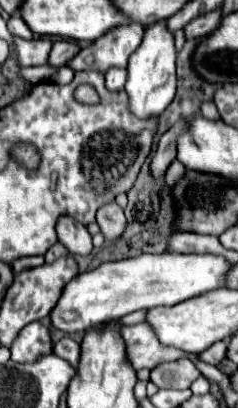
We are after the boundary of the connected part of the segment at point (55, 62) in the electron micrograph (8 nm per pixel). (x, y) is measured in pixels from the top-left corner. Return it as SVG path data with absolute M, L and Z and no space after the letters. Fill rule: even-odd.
M55 41L53 49L51 49L51 55L49 55L49 65L61 67L67 61L71 61L79 51L81 51L81 47L77 43L71 43L71 41Z

